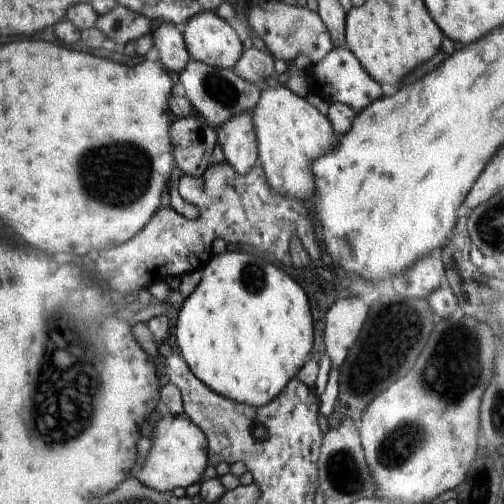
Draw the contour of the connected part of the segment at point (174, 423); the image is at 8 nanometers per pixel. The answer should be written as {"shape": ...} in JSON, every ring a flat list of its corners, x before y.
{"shape":[[172,413,163,416,158,422,152,435,152,448,149,452,144,467,139,470,135,467,131,476,136,477,144,486,150,487,161,493,172,491,174,488,188,488,192,484,201,483,202,474,208,465,209,448,204,433,183,413,174,416]]}

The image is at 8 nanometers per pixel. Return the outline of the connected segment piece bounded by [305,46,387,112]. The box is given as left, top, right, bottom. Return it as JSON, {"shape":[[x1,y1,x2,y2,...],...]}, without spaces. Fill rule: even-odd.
{"shape":[[344,46,332,49,321,62,310,64,306,68,305,80,310,92,320,95,328,103,339,102,357,112,364,110,387,92,386,88,364,70,352,51]]}

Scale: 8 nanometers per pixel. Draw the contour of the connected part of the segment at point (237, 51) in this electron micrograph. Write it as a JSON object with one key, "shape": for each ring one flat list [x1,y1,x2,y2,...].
{"shape":[[216,12,195,14,181,33,190,58,208,66,232,69,242,56,240,37]]}

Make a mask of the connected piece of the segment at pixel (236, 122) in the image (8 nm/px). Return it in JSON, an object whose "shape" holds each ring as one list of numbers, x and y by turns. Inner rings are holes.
{"shape":[[252,112,242,113,226,121,218,128,217,140,223,148,225,162,240,174,246,174,259,160]]}

